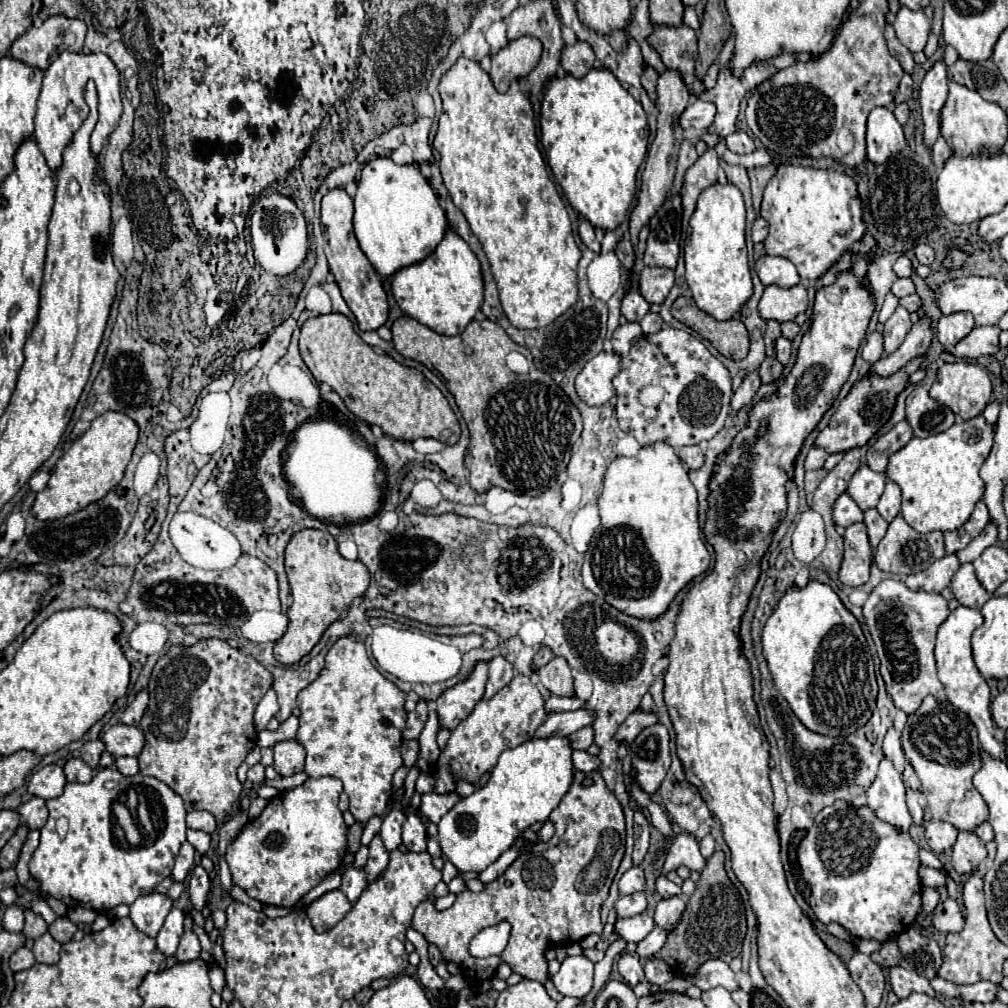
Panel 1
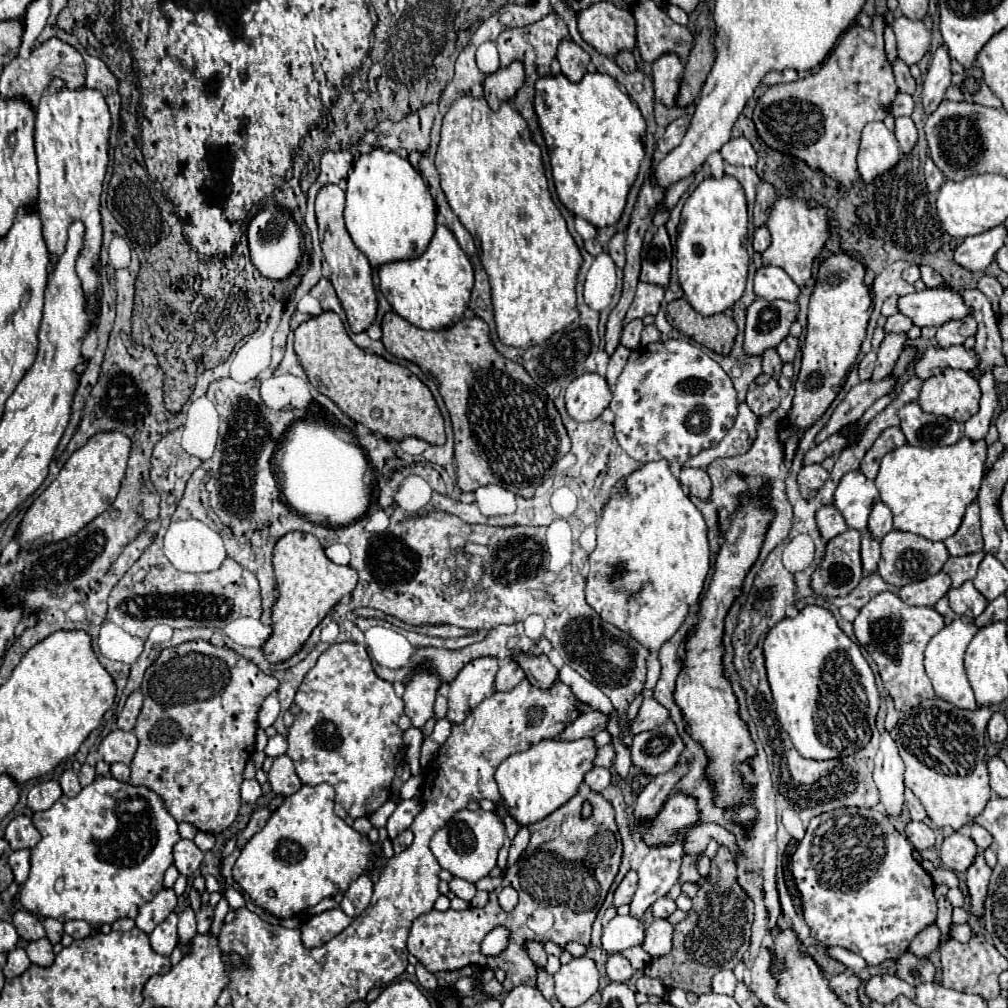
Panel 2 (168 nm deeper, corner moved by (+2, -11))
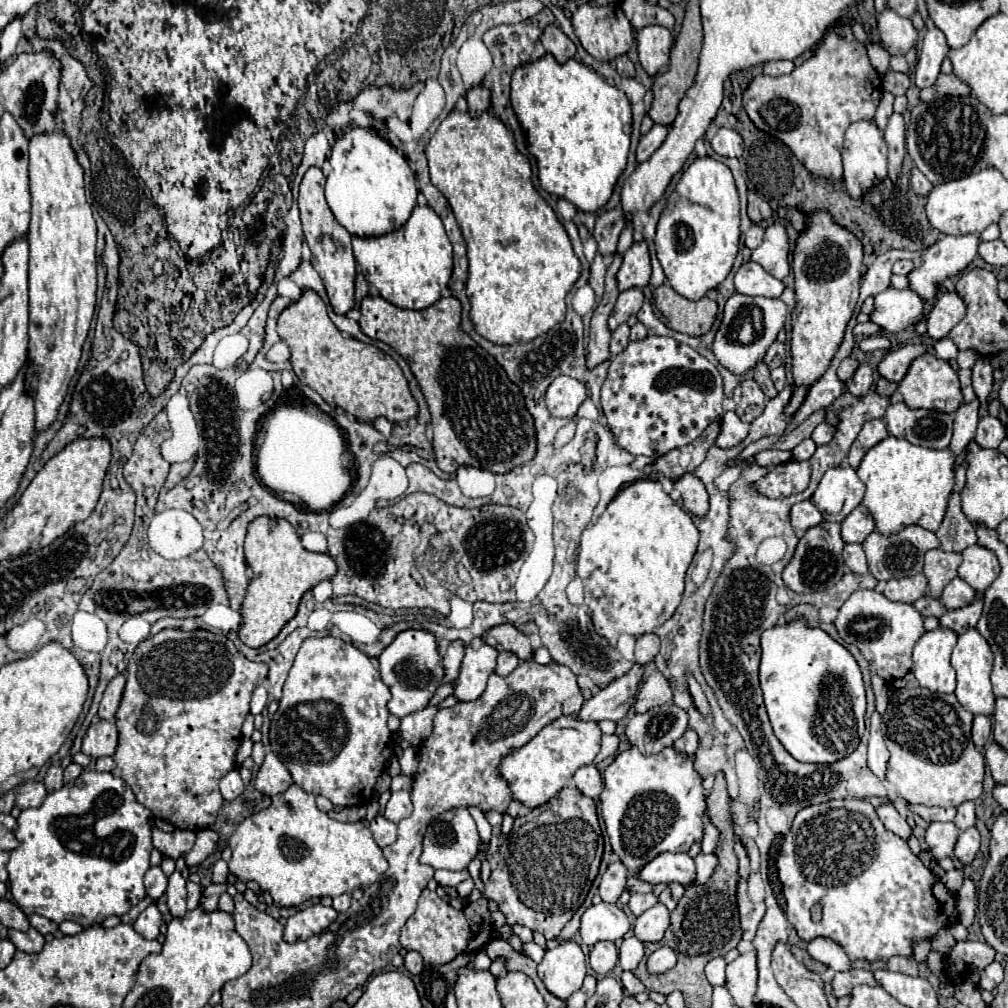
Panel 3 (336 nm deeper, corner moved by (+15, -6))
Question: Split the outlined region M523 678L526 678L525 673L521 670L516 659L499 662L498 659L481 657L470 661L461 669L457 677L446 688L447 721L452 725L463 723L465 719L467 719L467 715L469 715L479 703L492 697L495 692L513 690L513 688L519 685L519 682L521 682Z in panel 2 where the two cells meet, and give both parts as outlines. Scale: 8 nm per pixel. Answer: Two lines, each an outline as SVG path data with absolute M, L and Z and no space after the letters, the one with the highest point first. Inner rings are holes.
M481 657L470 661L446 688L449 724L463 723L467 715L489 699L494 691L494 679L500 662L498 659Z
M516 659L504 660L504 662L500 662L500 667L495 675L494 691L511 691L519 685L523 678L526 678L525 673L521 670Z

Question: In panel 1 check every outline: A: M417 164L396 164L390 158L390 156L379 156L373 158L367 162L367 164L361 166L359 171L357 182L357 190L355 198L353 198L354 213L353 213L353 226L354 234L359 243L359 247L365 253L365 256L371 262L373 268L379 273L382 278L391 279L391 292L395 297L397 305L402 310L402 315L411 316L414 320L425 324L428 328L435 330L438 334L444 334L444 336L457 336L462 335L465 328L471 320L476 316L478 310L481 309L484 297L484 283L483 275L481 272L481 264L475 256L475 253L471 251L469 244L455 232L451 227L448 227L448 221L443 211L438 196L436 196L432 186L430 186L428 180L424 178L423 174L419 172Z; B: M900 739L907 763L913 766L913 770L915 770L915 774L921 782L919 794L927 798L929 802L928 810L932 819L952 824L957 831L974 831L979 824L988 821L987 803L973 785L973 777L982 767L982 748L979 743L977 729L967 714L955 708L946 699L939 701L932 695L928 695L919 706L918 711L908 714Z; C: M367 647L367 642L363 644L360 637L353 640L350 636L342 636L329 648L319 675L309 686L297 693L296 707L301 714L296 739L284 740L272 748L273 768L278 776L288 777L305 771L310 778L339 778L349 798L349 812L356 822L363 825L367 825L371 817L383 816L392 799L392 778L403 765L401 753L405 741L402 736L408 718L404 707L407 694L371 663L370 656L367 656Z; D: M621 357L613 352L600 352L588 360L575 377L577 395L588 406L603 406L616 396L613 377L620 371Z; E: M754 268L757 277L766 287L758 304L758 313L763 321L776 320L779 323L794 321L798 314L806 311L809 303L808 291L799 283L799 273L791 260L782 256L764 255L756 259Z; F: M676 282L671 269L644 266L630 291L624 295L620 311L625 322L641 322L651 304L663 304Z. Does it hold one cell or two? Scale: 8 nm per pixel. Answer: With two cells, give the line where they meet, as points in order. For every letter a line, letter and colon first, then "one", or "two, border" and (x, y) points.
A: two, border (448, 227), (433, 251), (419, 261), (401, 267), (389, 278)
B: one
C: two, border (296, 738), (296, 741), (305, 753), (304, 770)
D: one
E: two, border (799, 284), (796, 283), (790, 287), (770, 284), (766, 287)
F: two, border (635, 281), (638, 293), (649, 305)

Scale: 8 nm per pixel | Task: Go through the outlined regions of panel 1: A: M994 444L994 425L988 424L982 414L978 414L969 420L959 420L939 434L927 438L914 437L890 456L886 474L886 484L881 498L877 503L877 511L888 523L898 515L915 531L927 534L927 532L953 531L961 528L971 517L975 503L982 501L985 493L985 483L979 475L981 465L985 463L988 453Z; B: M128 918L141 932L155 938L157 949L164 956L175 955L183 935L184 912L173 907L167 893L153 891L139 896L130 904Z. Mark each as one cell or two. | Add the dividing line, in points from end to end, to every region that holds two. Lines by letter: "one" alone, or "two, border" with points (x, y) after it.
A: two, border (888, 479), (900, 490), (900, 514)
B: two, border (172, 906), (163, 922), (154, 937)

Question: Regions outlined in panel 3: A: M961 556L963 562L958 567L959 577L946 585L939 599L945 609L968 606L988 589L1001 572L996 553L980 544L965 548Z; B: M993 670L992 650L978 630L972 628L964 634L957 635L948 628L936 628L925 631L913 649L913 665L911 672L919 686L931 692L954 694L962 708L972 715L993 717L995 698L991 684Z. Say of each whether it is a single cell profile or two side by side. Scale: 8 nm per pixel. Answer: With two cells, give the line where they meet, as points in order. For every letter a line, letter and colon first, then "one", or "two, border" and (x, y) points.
A: two, border (959, 577), (969, 585), (978, 594)
B: two, border (957, 635), (956, 643), (950, 654), (950, 665), (955, 674), (953, 693)

